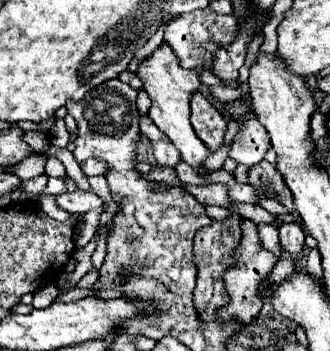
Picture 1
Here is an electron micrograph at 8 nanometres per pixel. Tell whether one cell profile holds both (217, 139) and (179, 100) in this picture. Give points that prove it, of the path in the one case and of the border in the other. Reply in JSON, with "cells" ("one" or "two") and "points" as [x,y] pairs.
{"cells":"two","points":[[199,91],[191,99],[191,123],[198,138],[204,141],[209,153]]}

